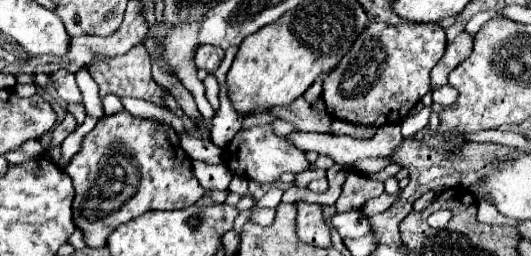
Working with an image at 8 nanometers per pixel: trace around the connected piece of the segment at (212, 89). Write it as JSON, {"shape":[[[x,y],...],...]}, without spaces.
{"shape":[[[209,74],[204,80],[205,86],[205,95],[208,101],[210,102],[215,113],[219,110],[219,84],[216,77],[213,74]]]}

